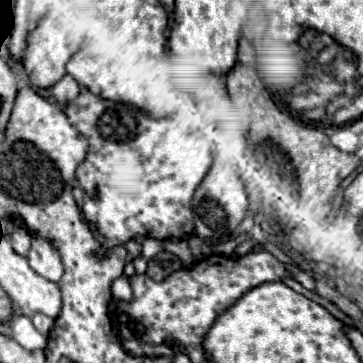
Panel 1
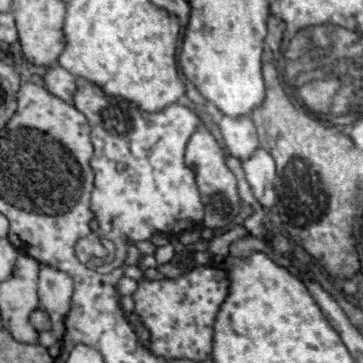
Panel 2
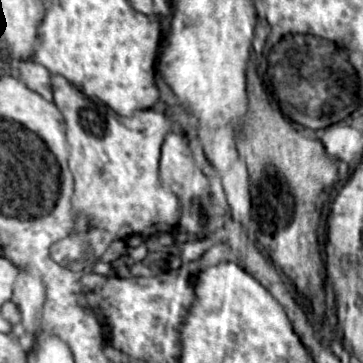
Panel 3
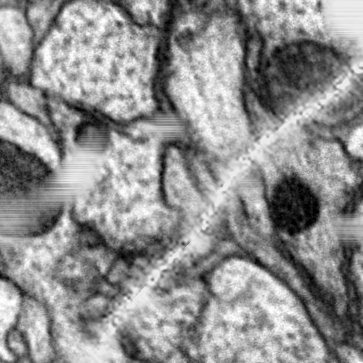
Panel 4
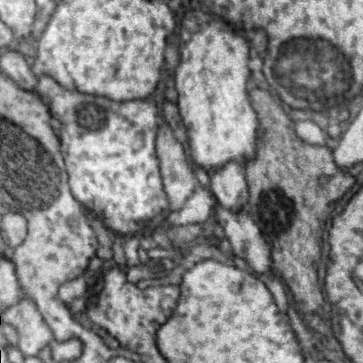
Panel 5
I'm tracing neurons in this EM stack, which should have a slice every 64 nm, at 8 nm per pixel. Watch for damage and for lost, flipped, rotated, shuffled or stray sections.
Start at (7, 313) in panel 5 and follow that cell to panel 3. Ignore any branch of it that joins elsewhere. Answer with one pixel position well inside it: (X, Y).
(29, 292)

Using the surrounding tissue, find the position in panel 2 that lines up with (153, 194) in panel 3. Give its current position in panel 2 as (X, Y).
(177, 191)

